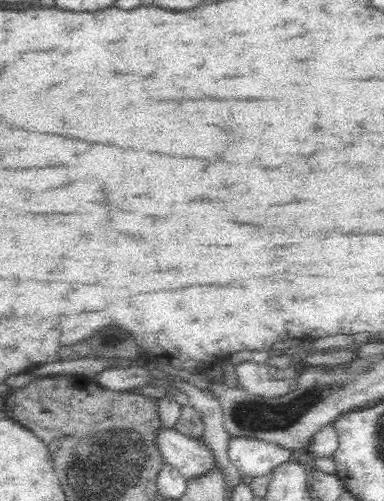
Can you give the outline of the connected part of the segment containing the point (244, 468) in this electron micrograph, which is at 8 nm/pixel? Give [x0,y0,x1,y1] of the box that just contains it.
[228,436,293,477]

